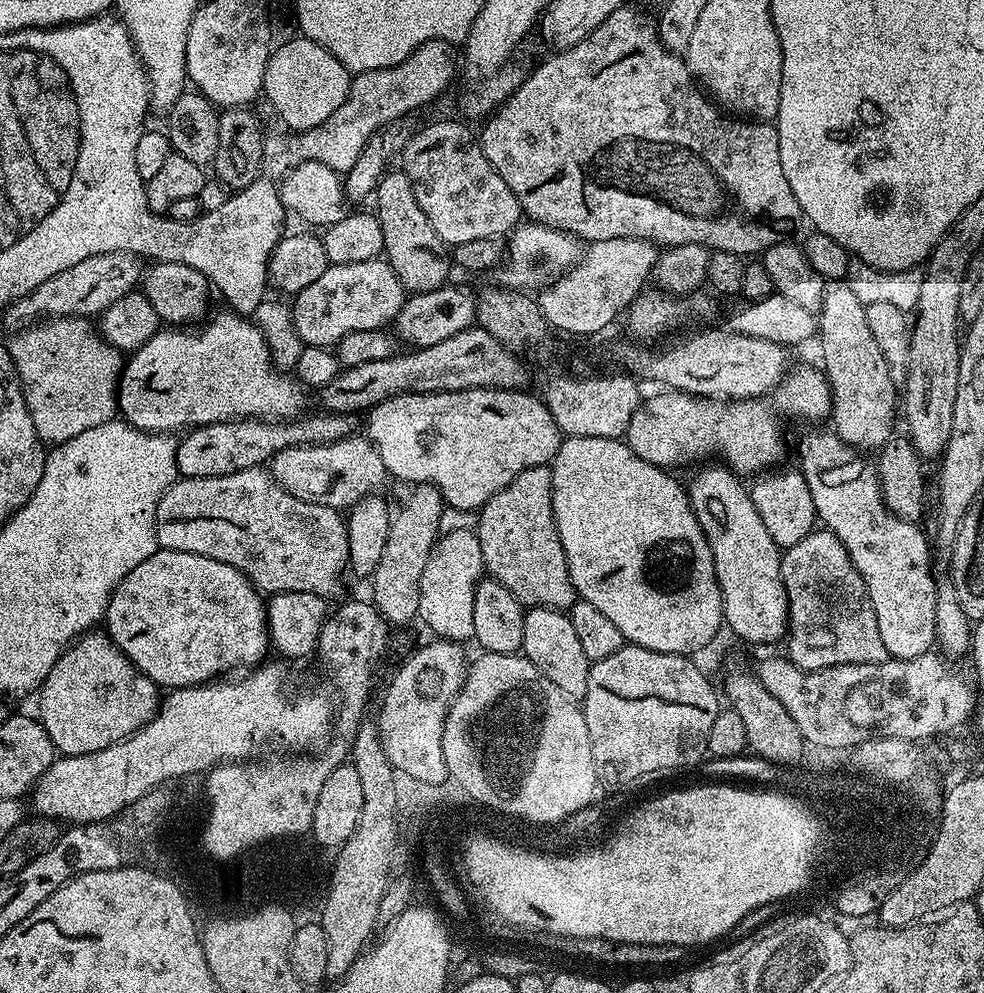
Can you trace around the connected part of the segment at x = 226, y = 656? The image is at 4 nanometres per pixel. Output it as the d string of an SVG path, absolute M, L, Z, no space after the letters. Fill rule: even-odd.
M160 548L146 562L134 566L110 598L107 624L106 635L164 690L209 683L221 674L231 673L231 668L244 670L259 665L270 652L266 600L256 585L226 562L182 550Z

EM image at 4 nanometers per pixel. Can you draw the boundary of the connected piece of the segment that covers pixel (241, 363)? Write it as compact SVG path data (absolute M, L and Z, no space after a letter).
M233 310L209 315L196 326L168 326L156 332L146 346L131 353L123 365L118 385L118 412L144 432L176 434L219 420L294 420L305 411L302 387L295 375L285 374L272 362L272 353L260 327Z

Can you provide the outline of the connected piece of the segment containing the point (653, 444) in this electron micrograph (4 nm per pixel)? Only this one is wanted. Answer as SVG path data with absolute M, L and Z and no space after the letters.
M660 390L657 396L645 399L634 410L626 433L626 442L646 462L665 470L676 470L679 464L692 464L707 456L721 456L723 463L737 474L760 474L771 469L784 456L784 440L780 437L780 420L764 398L717 402L706 396L692 396L688 392Z

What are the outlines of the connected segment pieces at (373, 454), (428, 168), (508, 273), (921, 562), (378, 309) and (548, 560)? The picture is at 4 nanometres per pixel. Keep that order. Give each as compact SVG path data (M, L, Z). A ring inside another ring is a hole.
M360 434L329 444L294 446L282 450L272 457L270 471L285 492L294 494L294 498L337 510L350 510L359 500L380 490L386 481L382 458L375 444Z
M436 120L416 133L413 131L404 145L403 160L402 171L410 178L410 186L414 186L414 198L418 198L418 206L422 206L426 218L430 218L430 226L434 226L434 234L442 238L445 246L500 238L521 223L520 203L514 198L514 190L510 190L510 186L502 182L498 170L490 166L479 139L466 125L456 120Z
M524 222L507 237L506 255L499 269L499 283L517 290L547 289L549 284L562 278L579 265L582 257L582 241L562 230L554 230L545 224ZM508 256L508 257L507 257ZM504 264L504 269L503 268Z
M831 430L808 432L800 440L798 468L804 473L806 482L810 486L819 523L827 531L833 532L842 542L842 546L846 546L846 554L850 554L850 562L854 562L858 574L862 574L866 582L866 590L874 606L874 618L878 618L878 634L882 634L882 642L886 642L889 657L897 660L914 658L918 654L929 651L936 644L934 630L936 578L930 540L929 537L928 540L924 537L922 529L916 528L920 526L913 521L898 518L884 505L884 500L880 497L880 483L876 477L875 463L871 459L863 460L860 456L863 455L853 454L849 445L843 444Z
M385 259L331 264L317 281L295 295L292 302L295 329L306 346L330 348L346 334L387 327L405 299L406 290Z
M551 467L523 468L506 487L498 490L498 494L490 497L484 507L479 509L474 531L481 542L484 572L491 579L502 582L502 586L506 586L506 590L510 590L510 594L514 594L514 598L525 609L568 610L576 603L578 599L576 587L572 585L566 554L562 550L562 542L556 529L554 506L552 505Z

